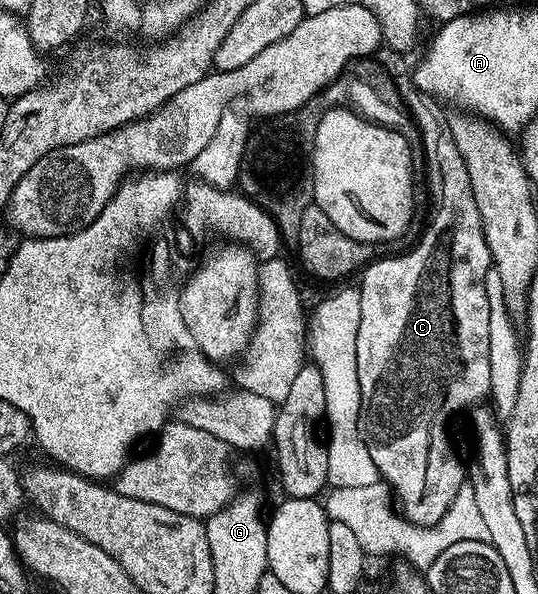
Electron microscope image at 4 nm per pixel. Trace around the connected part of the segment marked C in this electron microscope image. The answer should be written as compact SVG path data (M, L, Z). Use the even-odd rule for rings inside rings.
M424 107L415 112L414 127L420 130L420 139L424 142L424 163L428 166L428 191L436 202L436 220L428 227L428 232L420 239L420 244L409 255L396 255L393 259L377 258L368 264L359 276L358 290L362 301L362 321L358 321L358 383L360 385L360 438L364 440L370 457L378 469L380 479L394 492L395 502L400 502L399 510L411 523L434 524L442 518L454 501L456 491L466 483L466 463L459 459L452 449L452 435L448 432L448 422L459 411L467 412L489 398L490 354L489 328L490 304L486 295L486 275L493 270L492 254L482 229L482 217L478 213L478 201L474 201L474 189L470 189L470 173L466 173L466 161L462 161L462 153L458 153L458 145L454 145L454 137L450 133L448 115L436 107Z

